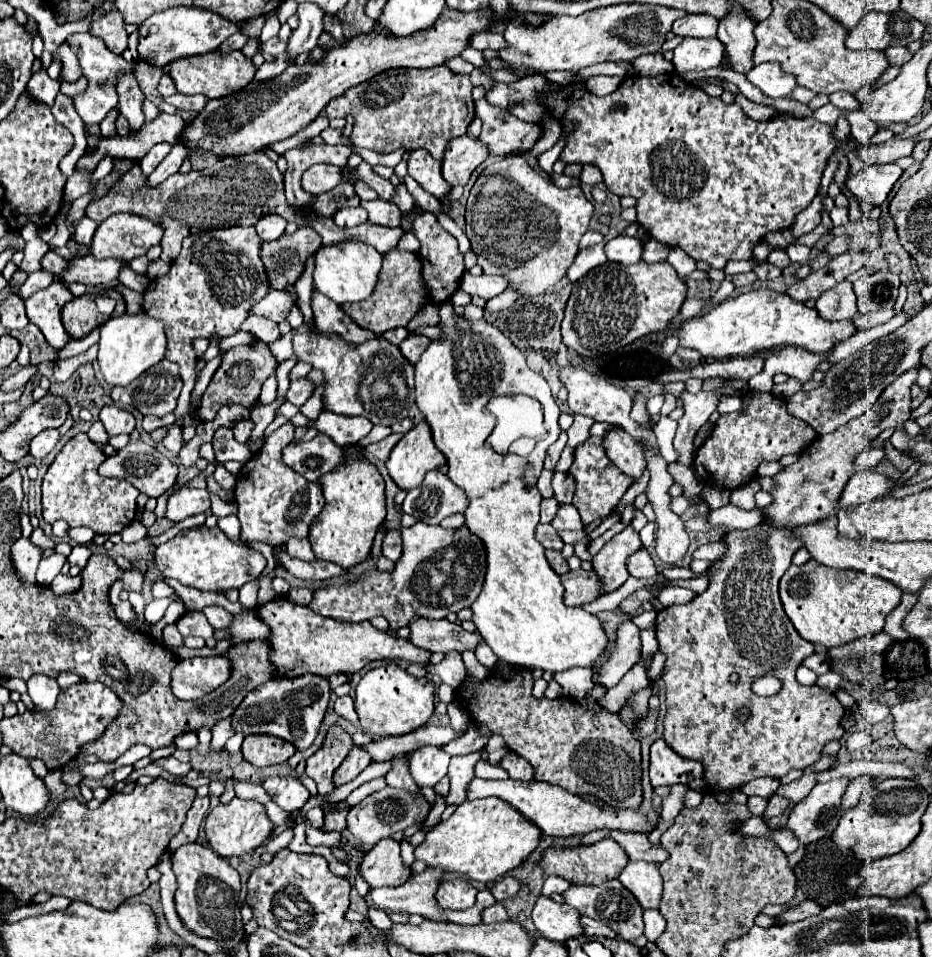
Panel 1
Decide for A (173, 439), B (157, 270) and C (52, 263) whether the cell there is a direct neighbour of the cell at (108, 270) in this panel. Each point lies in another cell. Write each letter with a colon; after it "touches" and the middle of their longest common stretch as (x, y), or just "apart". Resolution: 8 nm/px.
A: apart
B: apart
C: touches (66, 269)

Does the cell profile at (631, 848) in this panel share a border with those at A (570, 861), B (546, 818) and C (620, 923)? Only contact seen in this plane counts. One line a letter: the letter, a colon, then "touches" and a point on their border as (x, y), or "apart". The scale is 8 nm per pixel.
A: touches (620, 847)
B: touches (629, 831)
C: apart

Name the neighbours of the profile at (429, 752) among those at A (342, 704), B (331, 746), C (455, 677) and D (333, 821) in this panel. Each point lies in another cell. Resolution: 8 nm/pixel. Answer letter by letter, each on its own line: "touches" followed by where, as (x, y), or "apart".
A: apart
B: apart
C: apart
D: apart

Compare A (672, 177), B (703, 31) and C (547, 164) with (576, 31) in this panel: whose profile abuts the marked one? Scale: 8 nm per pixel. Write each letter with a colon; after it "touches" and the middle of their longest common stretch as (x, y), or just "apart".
A: touches (532, 73)
B: touches (676, 19)
C: apart

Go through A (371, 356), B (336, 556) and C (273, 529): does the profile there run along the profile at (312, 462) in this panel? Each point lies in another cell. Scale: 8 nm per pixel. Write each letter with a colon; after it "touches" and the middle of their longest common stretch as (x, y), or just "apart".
A: apart
B: touches (337, 467)
C: touches (293, 469)

